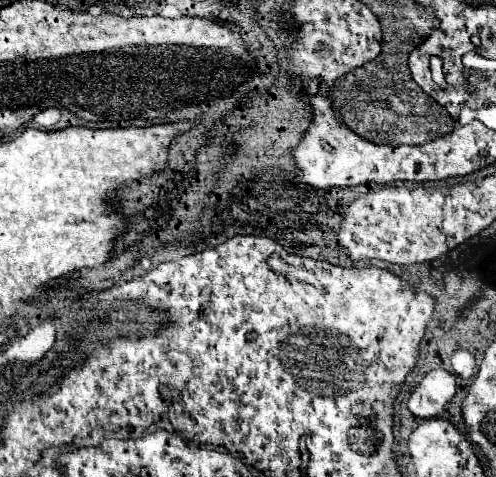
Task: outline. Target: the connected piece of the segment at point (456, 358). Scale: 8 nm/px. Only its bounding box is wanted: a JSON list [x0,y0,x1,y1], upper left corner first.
[452,350,476,380]

